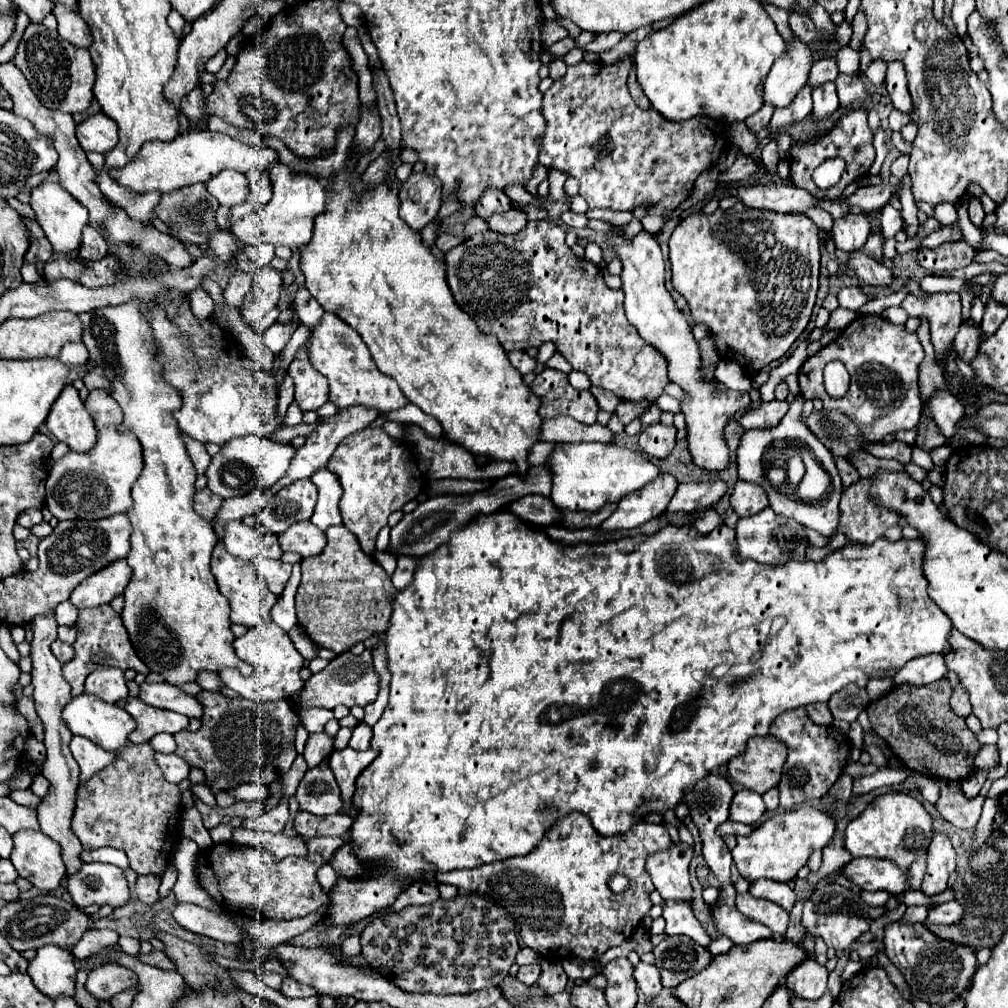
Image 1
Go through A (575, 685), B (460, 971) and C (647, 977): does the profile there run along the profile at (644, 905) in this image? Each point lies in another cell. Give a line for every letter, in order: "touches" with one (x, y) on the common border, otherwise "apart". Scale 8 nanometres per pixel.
A: touches (541, 839)
B: touches (500, 905)
C: apart

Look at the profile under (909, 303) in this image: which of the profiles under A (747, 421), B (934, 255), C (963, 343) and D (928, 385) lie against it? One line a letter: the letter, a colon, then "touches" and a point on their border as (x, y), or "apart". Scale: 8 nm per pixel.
A: apart
B: apart
C: touches (956, 334)
D: touches (930, 339)

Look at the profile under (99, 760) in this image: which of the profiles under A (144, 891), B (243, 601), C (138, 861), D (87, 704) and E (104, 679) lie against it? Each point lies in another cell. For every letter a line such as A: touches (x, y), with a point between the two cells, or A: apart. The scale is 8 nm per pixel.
A: apart
B: apart
C: touches (101, 769)
D: touches (95, 743)
E: apart

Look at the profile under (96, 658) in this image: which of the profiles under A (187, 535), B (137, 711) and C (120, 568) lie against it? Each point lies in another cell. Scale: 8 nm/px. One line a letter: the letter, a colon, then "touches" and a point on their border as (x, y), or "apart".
A: touches (132, 644)
B: apart
C: touches (94, 606)

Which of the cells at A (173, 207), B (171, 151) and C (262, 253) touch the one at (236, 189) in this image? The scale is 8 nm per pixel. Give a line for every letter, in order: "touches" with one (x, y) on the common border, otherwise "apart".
A: touches (211, 194)
B: touches (224, 170)
C: apart

